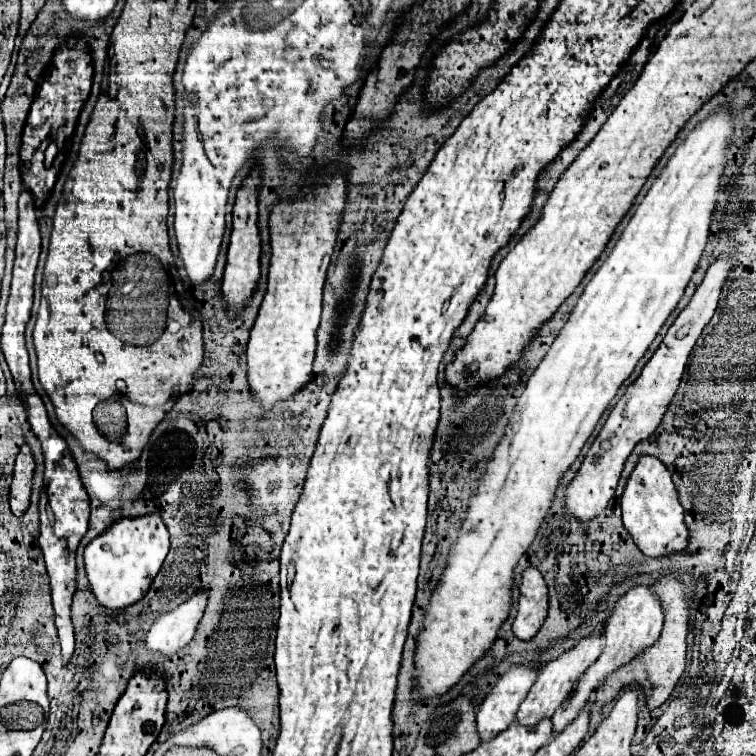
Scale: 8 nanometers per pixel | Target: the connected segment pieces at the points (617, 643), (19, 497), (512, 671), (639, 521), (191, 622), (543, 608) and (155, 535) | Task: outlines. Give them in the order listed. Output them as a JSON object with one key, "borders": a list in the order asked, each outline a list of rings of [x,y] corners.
{"borders":[[[[632,586],[628,588],[618,602],[612,608],[612,614],[604,626],[604,638],[606,638],[606,646],[602,650],[602,654],[598,656],[598,660],[588,666],[588,670],[574,682],[572,692],[568,694],[568,698],[564,700],[564,704],[554,712],[552,716],[552,724],[554,724],[554,732],[564,730],[566,724],[570,724],[576,714],[586,706],[586,702],[590,700],[592,692],[604,682],[604,678],[614,672],[620,664],[626,664],[626,660],[632,660],[632,656],[640,654],[646,646],[650,646],[652,642],[658,640],[660,630],[664,624],[664,608],[662,602],[658,598],[658,594],[652,590],[652,586]]],[[[24,444],[16,456],[12,486],[10,486],[10,508],[16,516],[22,516],[30,502],[30,480],[34,474],[34,458],[30,448]]],[[[514,664],[508,668],[506,674],[502,674],[498,684],[486,694],[486,698],[478,706],[476,720],[482,742],[490,740],[516,720],[518,706],[532,688],[536,676],[538,668],[526,664]]],[[[644,454],[638,458],[622,494],[622,520],[624,528],[646,556],[666,556],[686,548],[688,528],[684,524],[684,508],[678,502],[678,492],[672,484],[668,468],[656,456]]],[[[196,592],[188,602],[160,616],[146,634],[146,650],[160,656],[174,656],[194,636],[194,630],[204,614],[206,594]]],[[[528,566],[522,572],[518,614],[512,622],[512,630],[520,640],[530,640],[542,626],[548,612],[548,588],[542,574]]],[[[160,514],[118,520],[104,536],[92,540],[84,550],[84,566],[96,602],[106,610],[124,610],[142,600],[162,568],[168,546],[170,538]]]]}

